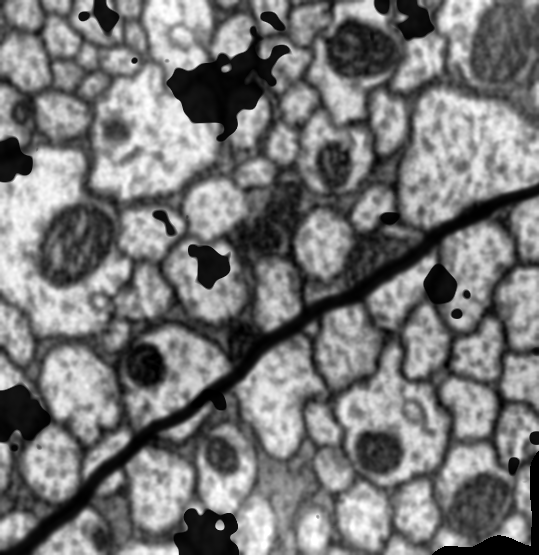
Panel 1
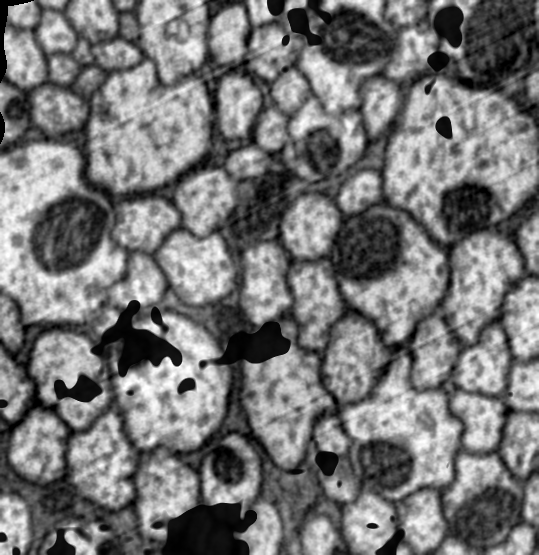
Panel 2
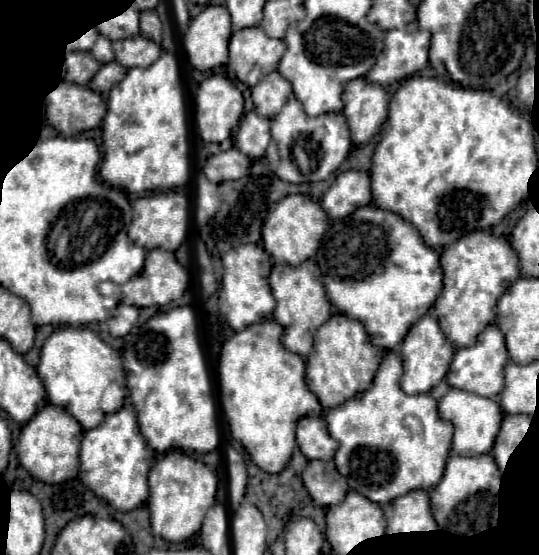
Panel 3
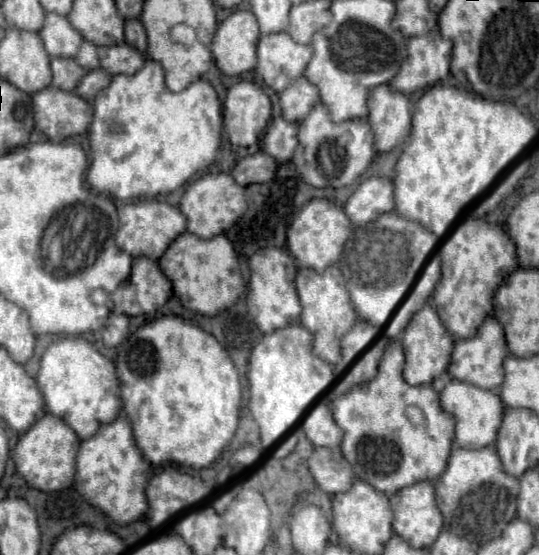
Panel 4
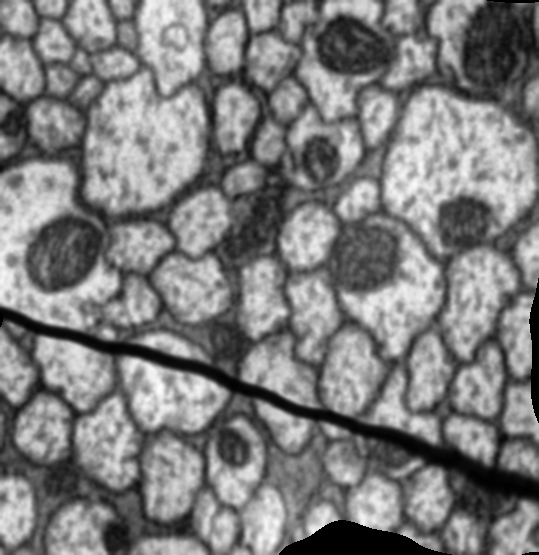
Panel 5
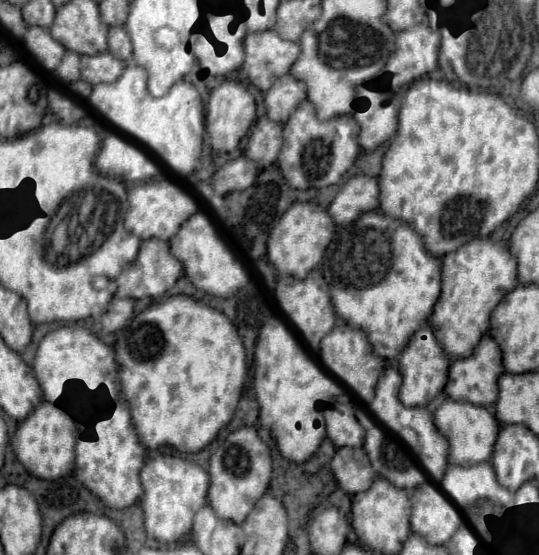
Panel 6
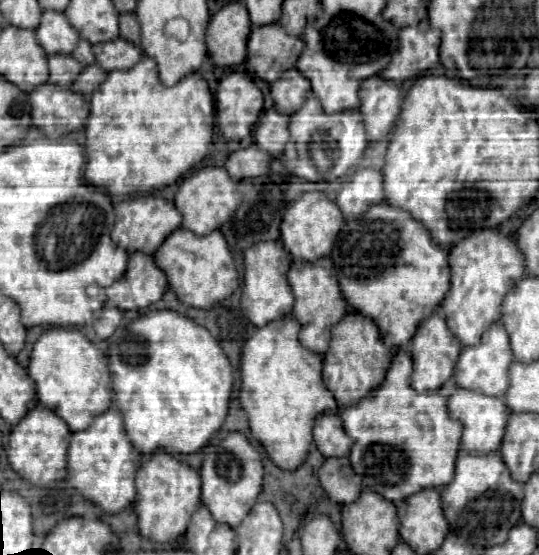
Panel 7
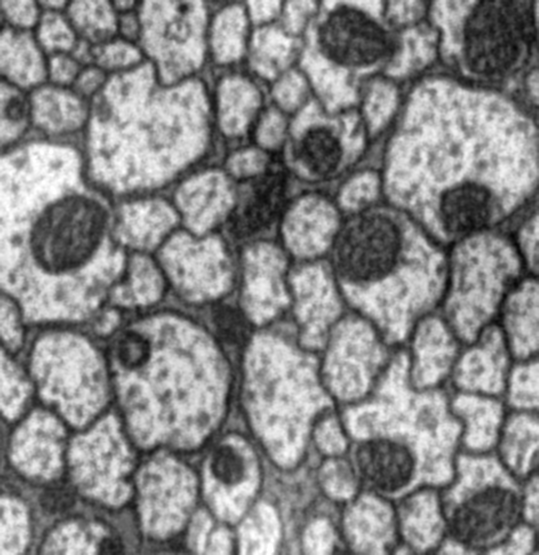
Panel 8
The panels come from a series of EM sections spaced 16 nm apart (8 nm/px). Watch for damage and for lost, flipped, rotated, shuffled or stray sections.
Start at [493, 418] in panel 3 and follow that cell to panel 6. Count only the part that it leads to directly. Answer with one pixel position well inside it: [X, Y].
[471, 430]

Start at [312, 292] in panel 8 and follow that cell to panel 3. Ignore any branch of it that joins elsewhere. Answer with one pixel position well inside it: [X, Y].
[303, 308]

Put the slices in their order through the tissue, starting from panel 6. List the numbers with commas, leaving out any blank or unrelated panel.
6, 1, 4, 3, 7, 5, 2, 8

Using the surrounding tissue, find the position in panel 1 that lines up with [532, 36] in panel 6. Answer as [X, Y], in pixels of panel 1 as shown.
[538, 40]

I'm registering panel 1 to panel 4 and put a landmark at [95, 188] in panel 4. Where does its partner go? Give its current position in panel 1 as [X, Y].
[96, 191]

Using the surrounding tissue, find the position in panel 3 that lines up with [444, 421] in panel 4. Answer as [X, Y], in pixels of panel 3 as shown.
[442, 429]

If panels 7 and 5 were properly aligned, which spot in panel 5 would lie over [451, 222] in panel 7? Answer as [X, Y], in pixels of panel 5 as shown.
[447, 236]

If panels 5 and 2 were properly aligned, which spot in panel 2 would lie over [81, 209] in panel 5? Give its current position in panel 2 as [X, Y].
[86, 189]

